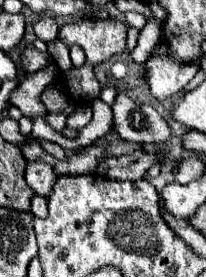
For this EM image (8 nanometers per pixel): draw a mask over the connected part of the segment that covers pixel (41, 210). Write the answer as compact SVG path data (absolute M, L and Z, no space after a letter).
M34 196L34 198L32 198L32 204L30 204L30 212L32 212L36 218L48 216L48 200L42 198L42 196Z

